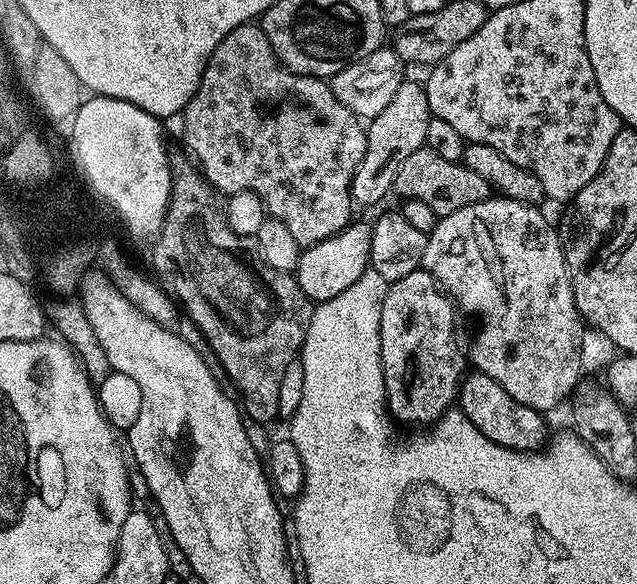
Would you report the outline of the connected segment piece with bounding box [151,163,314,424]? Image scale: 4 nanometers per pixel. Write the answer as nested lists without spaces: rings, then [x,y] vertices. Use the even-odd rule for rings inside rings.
[[[191,163],[188,164],[175,169],[172,197],[164,215],[164,225],[151,245],[151,271],[160,287],[176,301],[184,315],[193,320],[214,350],[219,367],[224,368],[225,374],[232,379],[233,386],[240,391],[238,400],[243,415],[251,423],[253,420],[256,424],[268,424],[280,416],[278,389],[282,386],[286,366],[297,363],[301,355],[312,321],[314,304],[306,294],[302,294],[295,275],[275,272],[269,264],[264,263],[255,239],[238,235],[228,225],[225,209],[221,201],[220,204],[216,201],[216,189]]]

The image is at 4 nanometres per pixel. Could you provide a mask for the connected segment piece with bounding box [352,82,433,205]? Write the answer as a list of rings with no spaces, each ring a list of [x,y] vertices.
[[[405,82],[398,86],[398,94],[390,98],[390,106],[382,110],[367,125],[368,145],[362,162],[358,162],[352,179],[352,198],[357,205],[376,204],[387,192],[393,191],[398,174],[398,166],[414,154],[414,150],[425,147],[426,126],[433,119],[428,108],[428,99],[419,83]]]

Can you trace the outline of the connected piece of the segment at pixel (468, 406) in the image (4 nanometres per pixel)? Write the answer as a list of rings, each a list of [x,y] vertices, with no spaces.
[[[473,371],[463,377],[458,408],[466,414],[466,418],[470,418],[470,422],[474,422],[474,426],[478,426],[478,430],[482,430],[482,434],[486,434],[490,442],[506,446],[515,452],[541,451],[550,436],[550,431],[548,432],[547,426],[544,425],[545,417],[541,413],[510,398],[510,394],[506,394],[506,390],[502,390],[502,386],[494,382],[494,378],[481,372]]]

